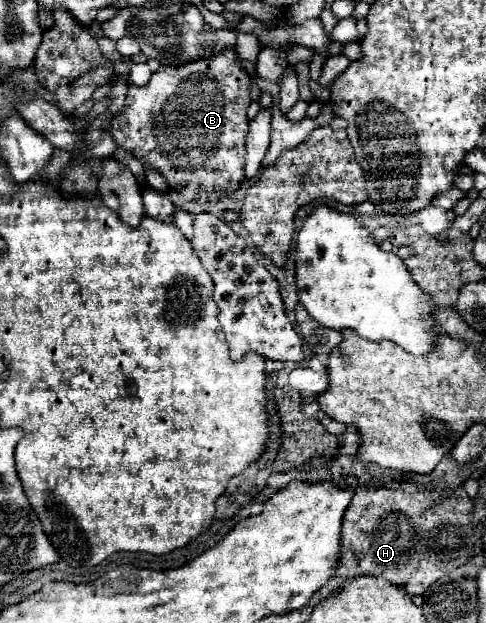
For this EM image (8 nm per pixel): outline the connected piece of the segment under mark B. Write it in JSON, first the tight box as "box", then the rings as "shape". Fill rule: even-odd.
{"box":[110,49,252,201],"shape":[[[226,49],[220,57],[212,57],[212,61],[196,61],[196,65],[176,69],[160,67],[144,87],[130,85],[122,113],[110,123],[112,139],[116,147],[132,153],[138,161],[158,171],[172,189],[182,193],[184,201],[216,201],[220,193],[234,193],[244,181],[244,145],[248,133],[246,111],[252,103],[250,83],[250,75],[240,67],[240,57],[234,49]]]}

